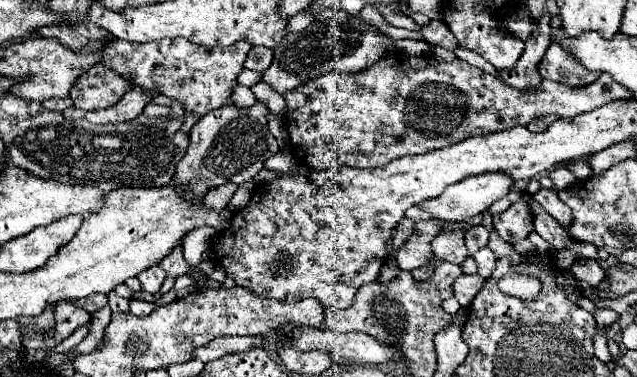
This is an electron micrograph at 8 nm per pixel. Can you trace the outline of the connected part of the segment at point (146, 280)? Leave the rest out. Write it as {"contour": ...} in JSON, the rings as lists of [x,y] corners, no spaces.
{"contour":[[[153,265],[153,267],[145,269],[145,271],[141,271],[141,275],[139,275],[137,279],[141,281],[143,291],[147,291],[147,293],[157,293],[157,291],[161,289],[163,279],[165,279],[165,271],[163,271],[159,265]]]}

